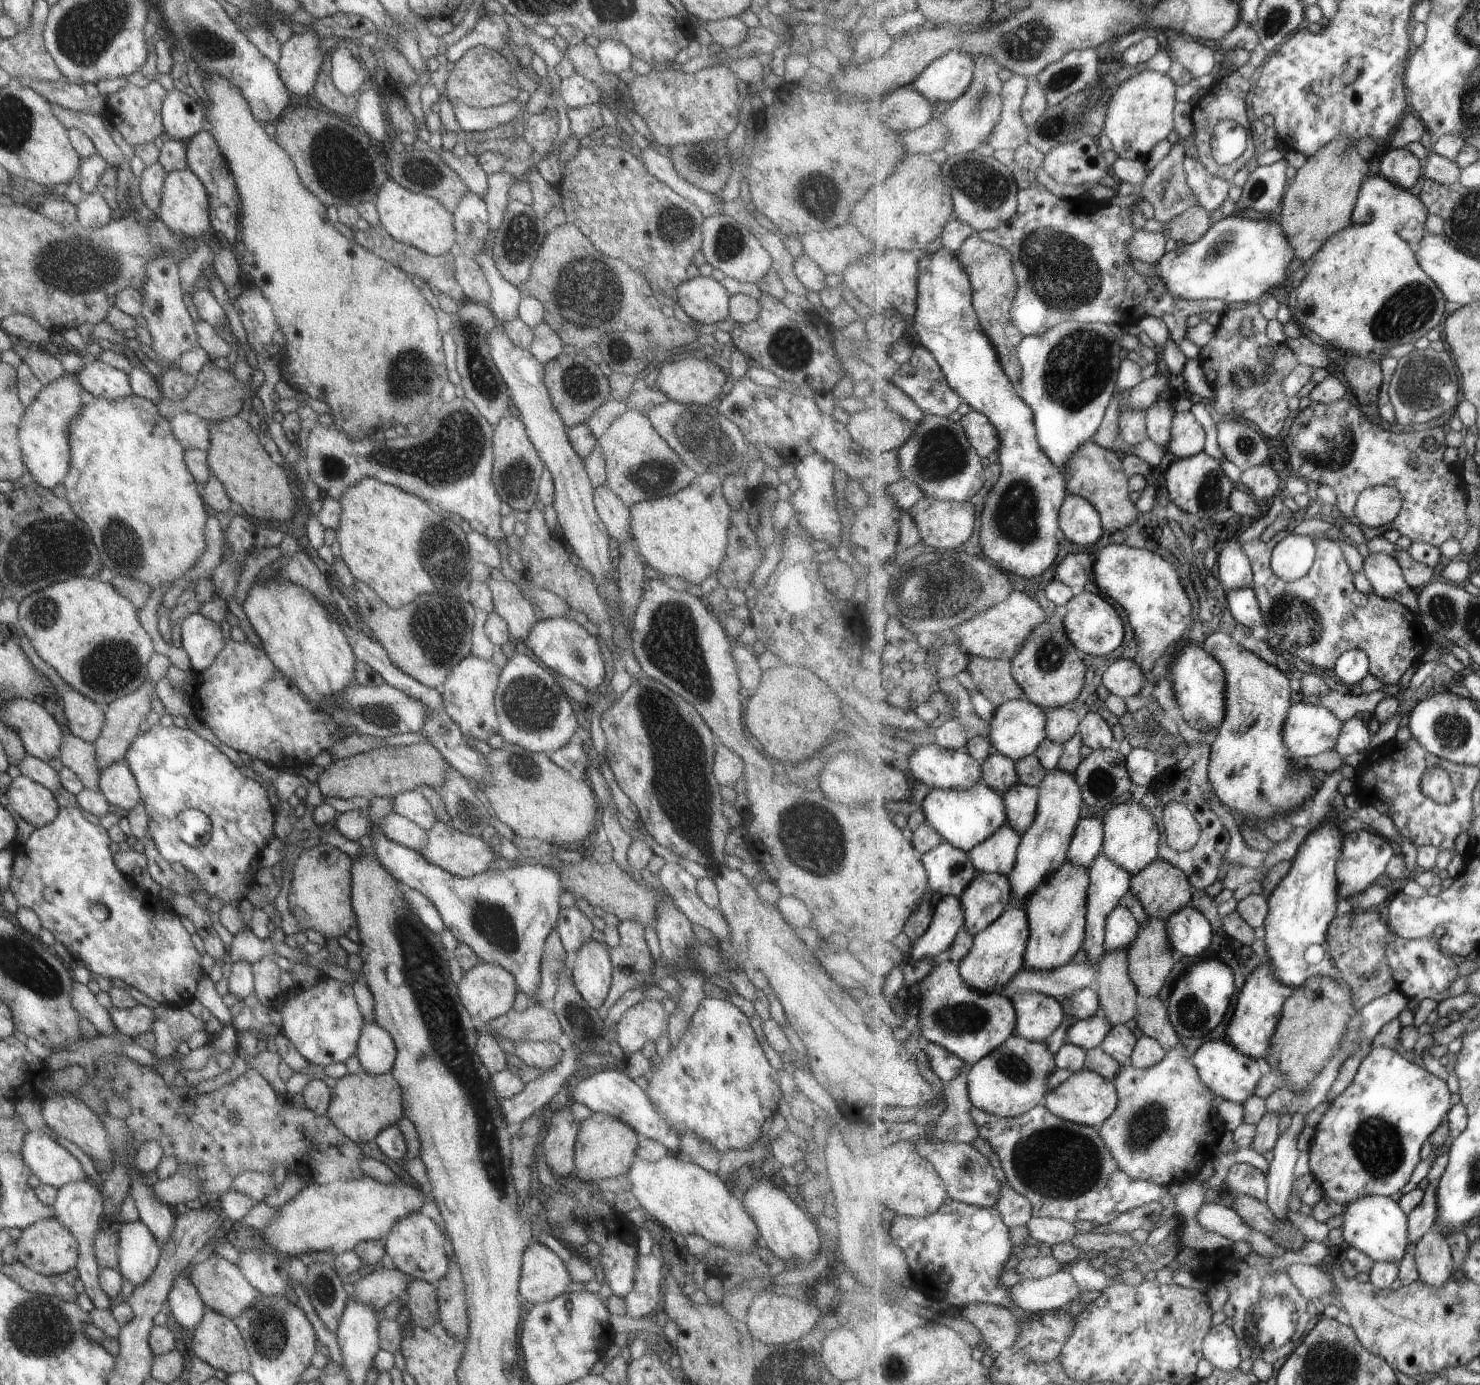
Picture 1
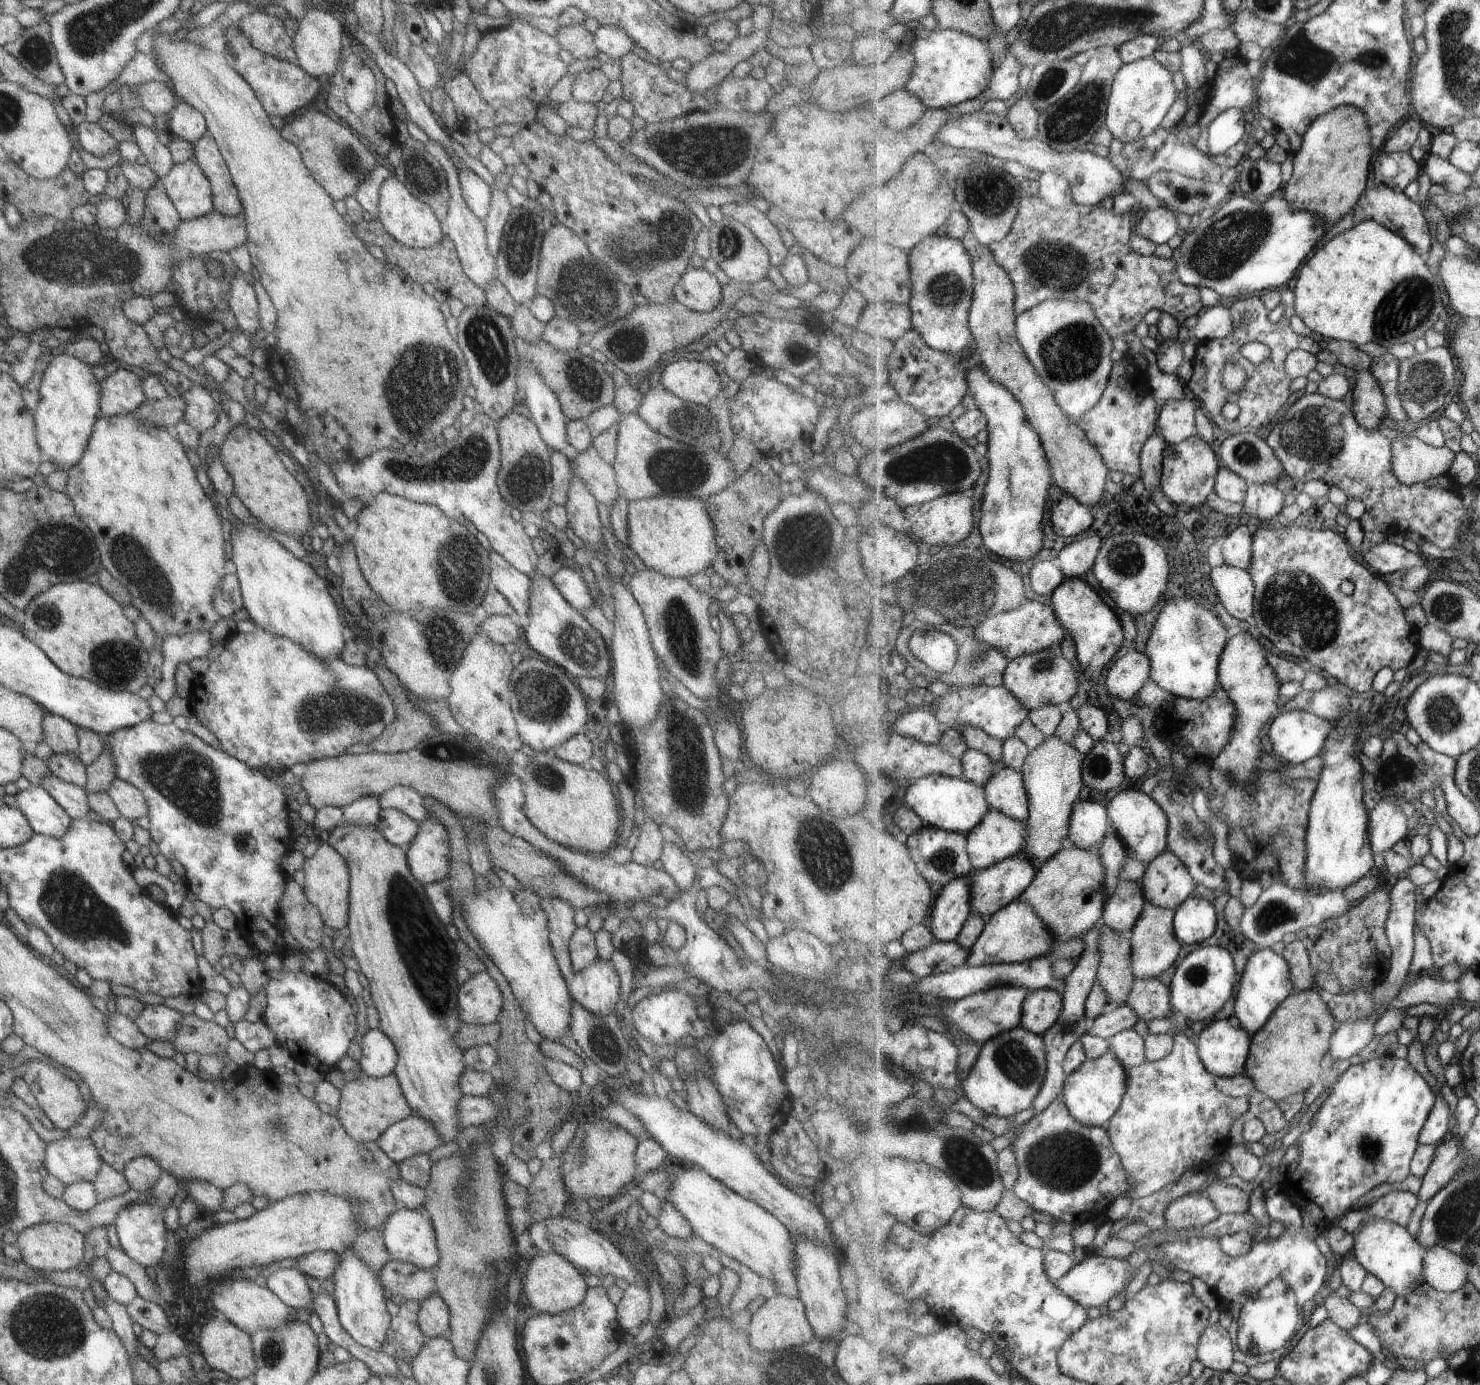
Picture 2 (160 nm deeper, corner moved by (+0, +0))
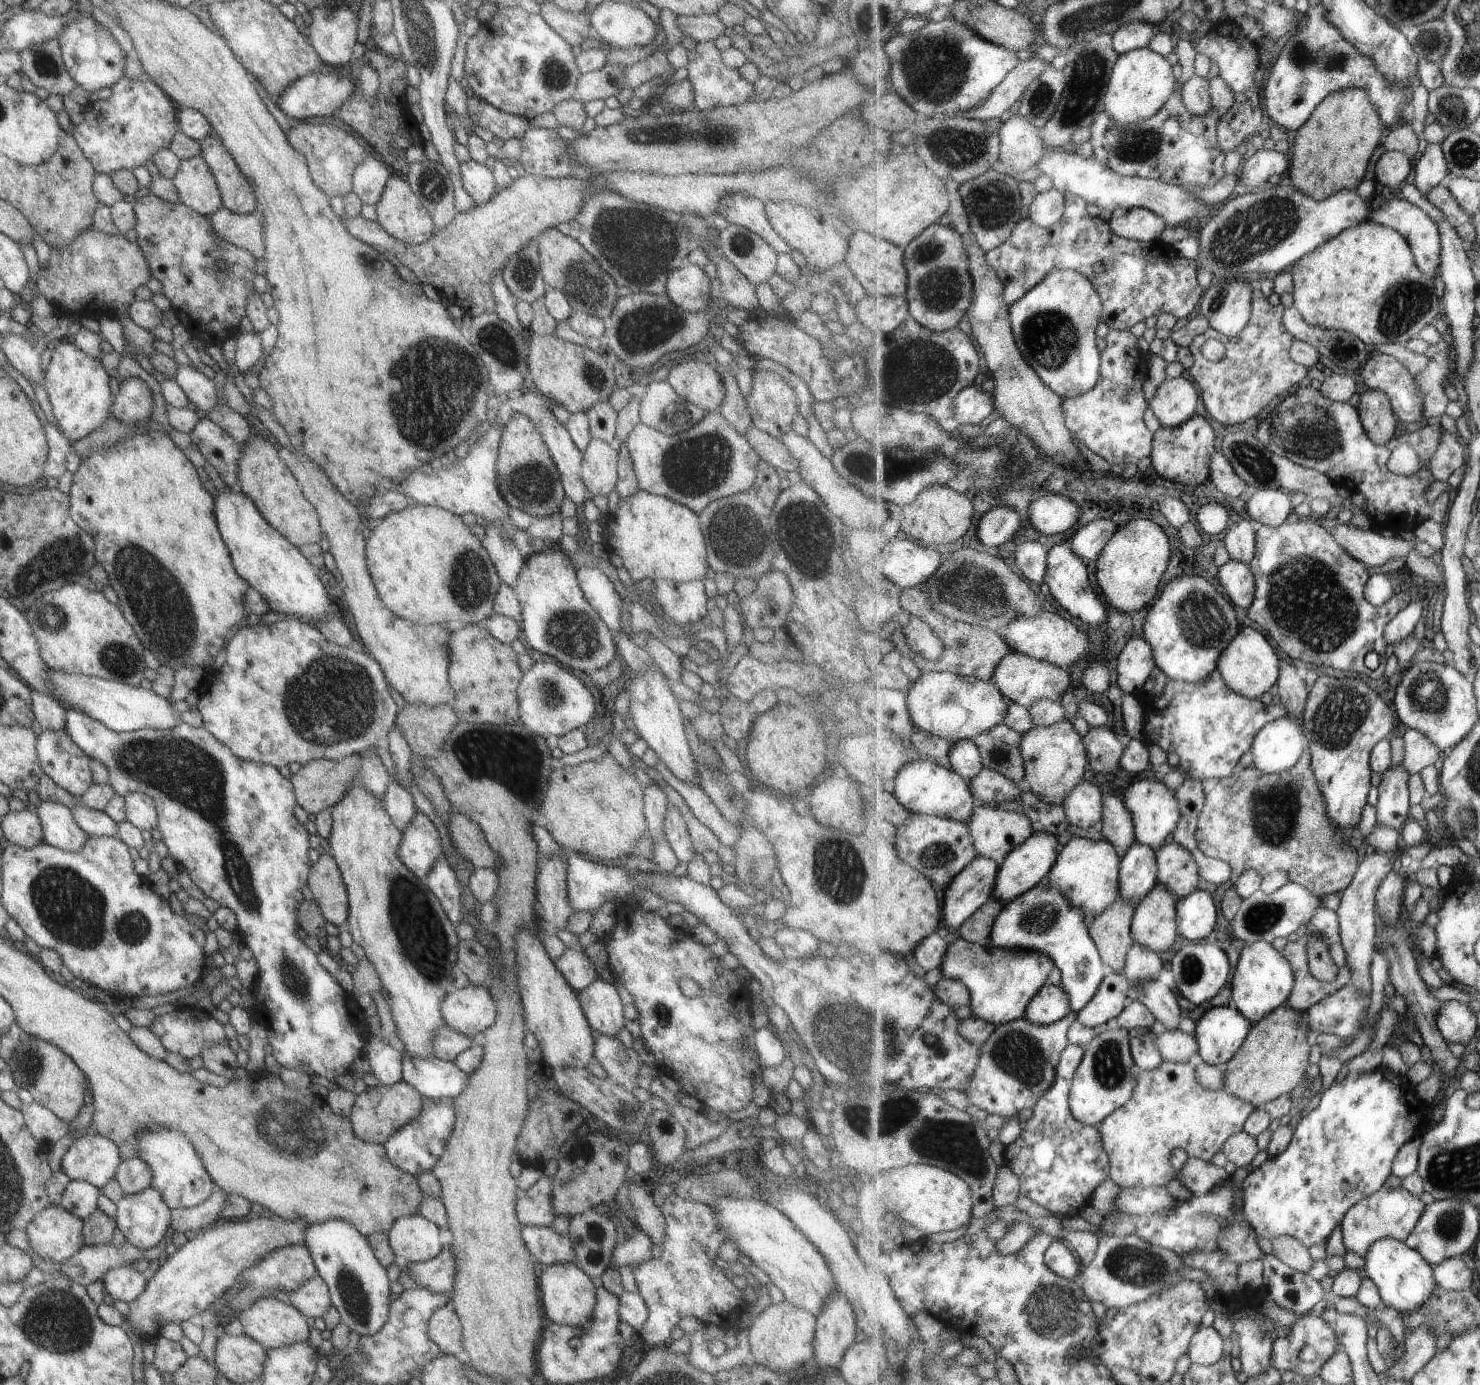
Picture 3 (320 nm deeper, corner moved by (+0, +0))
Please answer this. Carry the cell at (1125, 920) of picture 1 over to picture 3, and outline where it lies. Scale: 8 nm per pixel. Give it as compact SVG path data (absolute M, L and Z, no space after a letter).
M1135 841L1122 858L1120 866L1120 895L1136 906L1159 882L1157 850Z

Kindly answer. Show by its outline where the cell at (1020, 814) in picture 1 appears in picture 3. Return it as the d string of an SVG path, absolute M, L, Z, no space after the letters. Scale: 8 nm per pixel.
M985 767L976 777L970 779L970 787L974 797L981 804L987 802L1011 802L1019 800L1023 785L1008 779L995 768Z

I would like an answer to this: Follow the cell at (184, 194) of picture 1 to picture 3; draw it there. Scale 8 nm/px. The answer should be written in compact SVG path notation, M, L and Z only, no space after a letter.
M200 155L181 159L170 181L177 191L179 203L197 214L208 217L222 206L214 176Z

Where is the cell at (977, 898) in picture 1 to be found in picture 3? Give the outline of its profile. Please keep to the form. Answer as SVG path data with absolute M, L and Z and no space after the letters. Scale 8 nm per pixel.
M1034 830L1032 836L1011 850L1000 864L996 885L992 892L993 899L1000 900L1003 904L1010 903L1035 888L1045 878L1049 878L1057 864L1060 847L1061 844L1055 835Z

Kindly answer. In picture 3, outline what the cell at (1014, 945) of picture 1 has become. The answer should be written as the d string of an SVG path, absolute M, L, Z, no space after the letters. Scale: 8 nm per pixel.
M1049 878L1005 904L1004 910L997 915L994 922L992 939L993 945L1001 948L1033 949L1053 958L1062 974L1061 985L1069 995L1073 1010L1077 1012L1093 1000L1101 983L1111 972L1089 932L1084 910L1070 903Z

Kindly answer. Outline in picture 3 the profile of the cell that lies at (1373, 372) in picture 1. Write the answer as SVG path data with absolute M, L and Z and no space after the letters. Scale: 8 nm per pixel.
M1368 388L1360 396L1357 408L1363 426L1373 442L1386 445L1394 439L1399 422L1388 394Z

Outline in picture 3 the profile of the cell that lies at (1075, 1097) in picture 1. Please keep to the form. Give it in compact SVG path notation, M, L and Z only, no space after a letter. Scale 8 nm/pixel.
M1119 1027L1098 1034L1086 1048L1083 1060L1074 1076L1070 1093L1072 1113L1082 1123L1095 1127L1131 1100L1140 1071L1141 1068L1132 1055L1129 1029Z

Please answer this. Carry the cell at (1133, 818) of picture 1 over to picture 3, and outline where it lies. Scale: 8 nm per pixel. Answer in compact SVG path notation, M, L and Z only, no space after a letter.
M1159 774L1139 777L1125 792L1124 801L1132 814L1136 840L1158 850L1161 845L1174 838L1175 829L1180 825L1182 812L1176 792L1171 790Z

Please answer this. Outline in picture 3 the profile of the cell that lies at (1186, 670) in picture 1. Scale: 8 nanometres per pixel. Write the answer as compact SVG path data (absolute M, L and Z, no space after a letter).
M1179 575L1169 579L1144 618L1142 635L1152 646L1154 660L1170 679L1196 683L1211 677L1218 661L1242 627L1234 602L1203 576Z

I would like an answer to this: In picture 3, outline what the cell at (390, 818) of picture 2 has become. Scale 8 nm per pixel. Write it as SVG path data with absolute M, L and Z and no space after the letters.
M389 780L380 799L382 800L382 809L389 816L390 821L399 832L403 831L417 811L407 789L399 783Z

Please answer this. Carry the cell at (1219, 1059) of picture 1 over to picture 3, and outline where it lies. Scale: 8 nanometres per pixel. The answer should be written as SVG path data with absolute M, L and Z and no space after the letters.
M1231 1002L1212 1007L1197 1021L1194 1035L1199 1041L1198 1061L1227 1065L1252 1032L1252 1023Z

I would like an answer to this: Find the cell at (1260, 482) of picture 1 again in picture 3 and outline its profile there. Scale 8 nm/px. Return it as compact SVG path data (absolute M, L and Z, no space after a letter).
M1258 489L1247 496L1246 510L1257 525L1280 527L1294 515L1295 504L1285 492L1277 489Z

